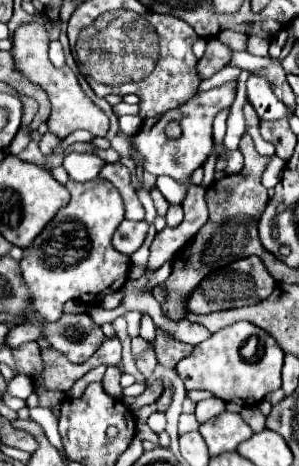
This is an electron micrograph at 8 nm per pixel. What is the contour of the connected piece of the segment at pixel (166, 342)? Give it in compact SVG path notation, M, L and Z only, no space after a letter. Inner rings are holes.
M157 329L157 339L155 339L155 353L157 353L157 361L163 365L163 367L169 367L169 369L175 369L175 365L191 355L193 347L191 345L185 345L185 343L177 343L171 335L165 335L165 331Z

